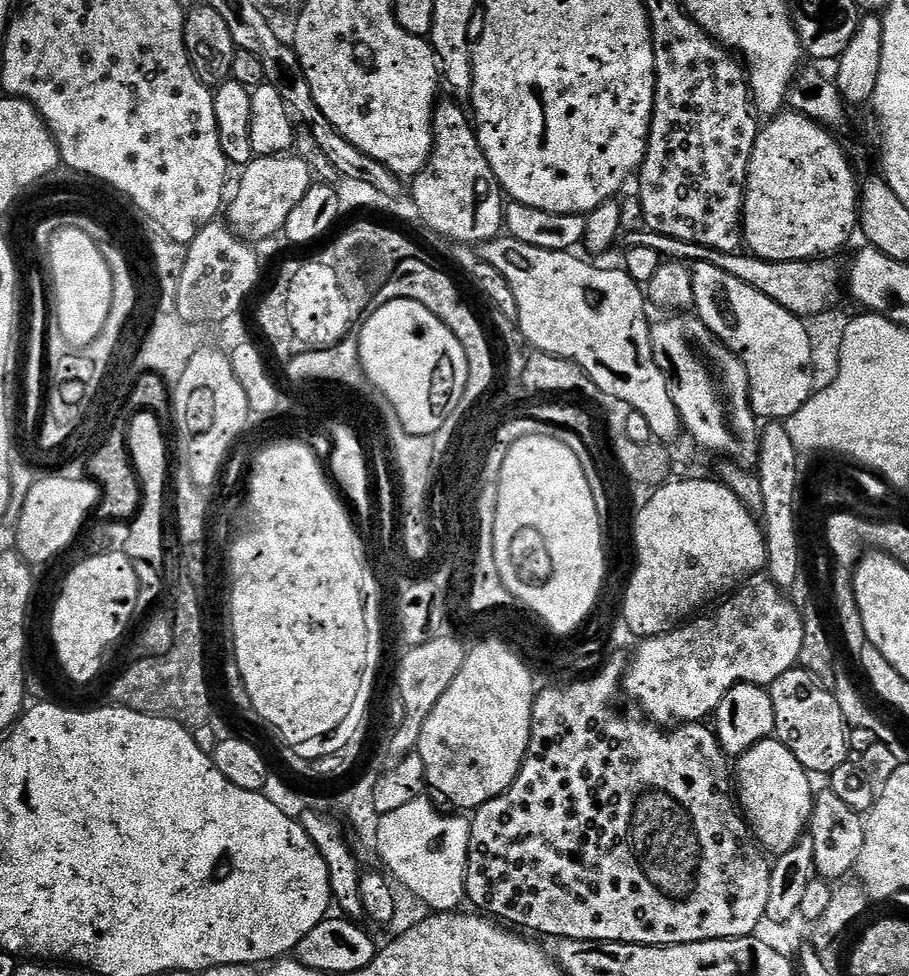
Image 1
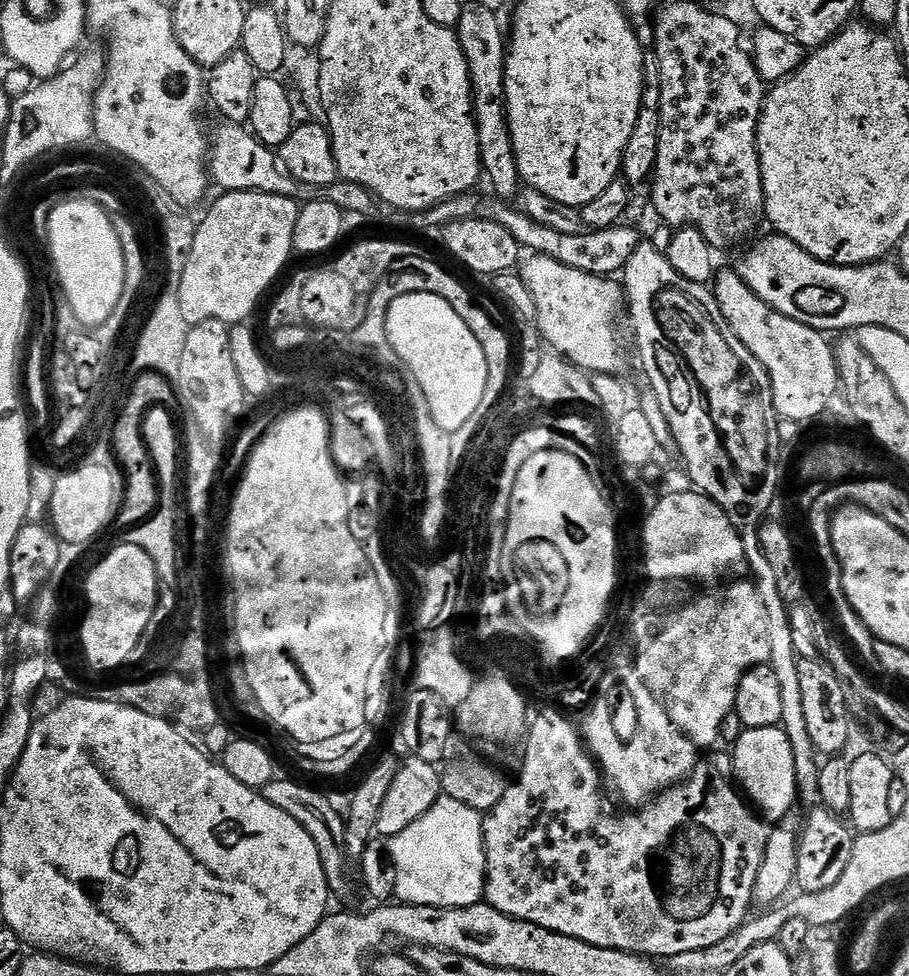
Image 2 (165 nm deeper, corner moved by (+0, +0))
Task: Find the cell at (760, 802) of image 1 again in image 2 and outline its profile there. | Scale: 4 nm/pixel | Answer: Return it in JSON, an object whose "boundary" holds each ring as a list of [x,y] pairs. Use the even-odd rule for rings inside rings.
{"boundary":[[[780,726],[744,728],[741,733],[732,752],[730,751],[735,779],[738,781],[743,795],[751,801],[755,811],[765,821],[779,822],[787,815],[792,814],[798,804],[798,789],[794,774],[794,750],[790,750],[790,738],[786,738],[784,729]]]}

